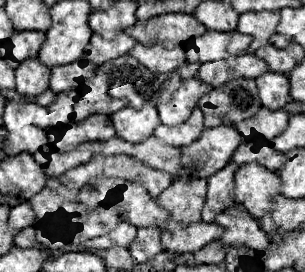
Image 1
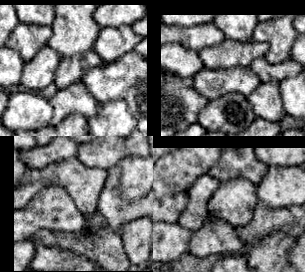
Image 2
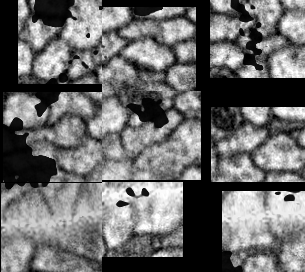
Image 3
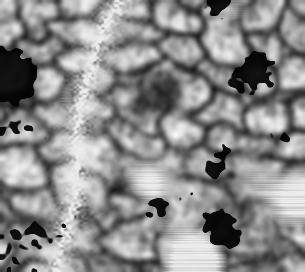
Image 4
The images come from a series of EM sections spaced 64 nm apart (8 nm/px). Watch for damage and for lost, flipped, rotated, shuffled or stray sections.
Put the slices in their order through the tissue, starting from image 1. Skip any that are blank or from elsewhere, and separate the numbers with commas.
1, 4, 3, 2

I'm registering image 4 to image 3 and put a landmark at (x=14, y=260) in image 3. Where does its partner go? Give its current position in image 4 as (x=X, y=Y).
(x=300, y=271)

